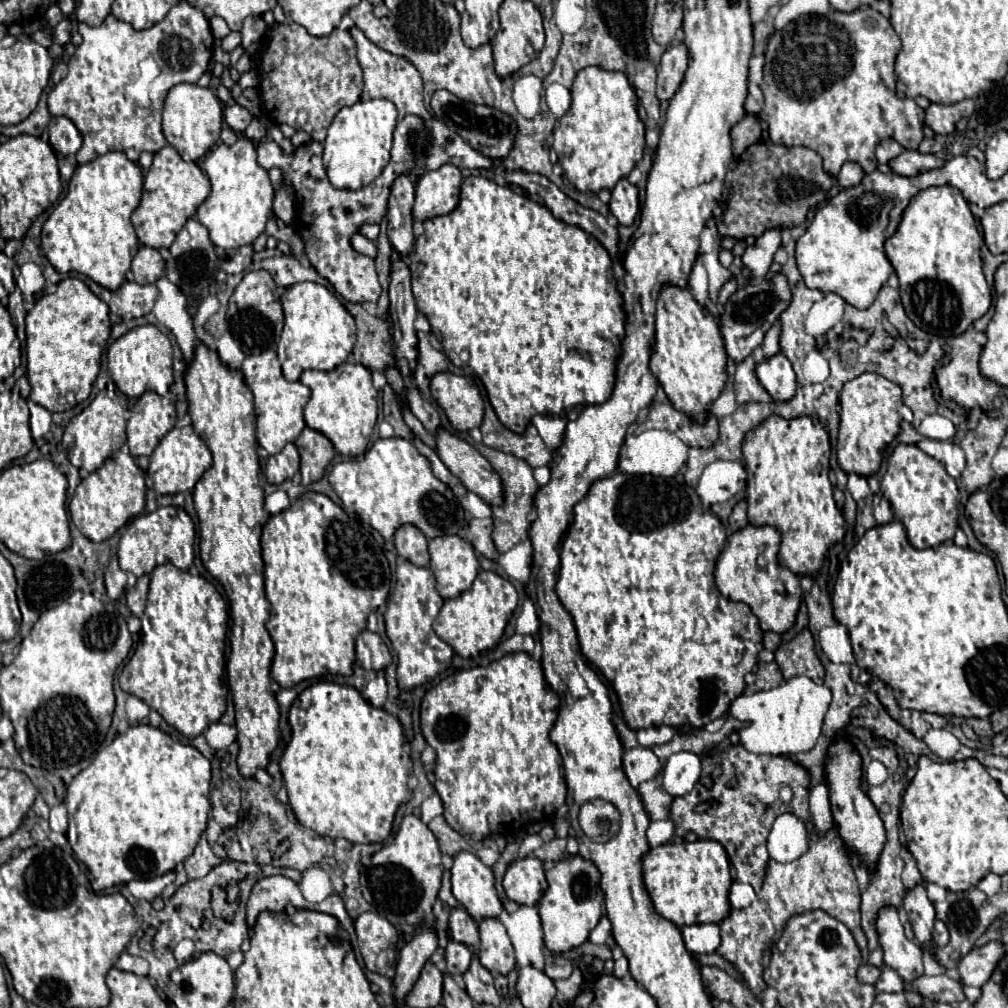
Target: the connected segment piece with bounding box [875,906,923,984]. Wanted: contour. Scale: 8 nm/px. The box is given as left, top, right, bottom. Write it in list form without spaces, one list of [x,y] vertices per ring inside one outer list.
[[[883,906],[875,918],[877,940],[883,950],[883,962],[891,966],[907,984],[923,974],[923,950],[905,936],[903,922],[895,906]]]

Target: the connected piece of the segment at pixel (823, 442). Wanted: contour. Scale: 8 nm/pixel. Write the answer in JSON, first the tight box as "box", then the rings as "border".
{"box":[743,414,845,576],"border":[[[773,414],[765,418],[759,426],[755,426],[751,432],[747,432],[743,440],[743,460],[747,470],[745,498],[749,504],[749,522],[755,526],[769,524],[781,532],[783,540],[781,540],[779,562],[799,576],[803,572],[815,576],[815,572],[821,568],[827,548],[839,542],[845,534],[845,520],[833,500],[833,486],[827,476],[829,456],[831,456],[829,432],[823,426],[823,422],[813,416],[799,416],[787,420]]]}

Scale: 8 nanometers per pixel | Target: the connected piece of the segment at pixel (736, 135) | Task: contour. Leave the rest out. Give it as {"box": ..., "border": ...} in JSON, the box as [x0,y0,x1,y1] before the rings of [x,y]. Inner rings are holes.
{"box":[731,116,761,156],"border":[[[747,116],[735,128],[731,128],[731,140],[733,140],[733,154],[735,156],[741,156],[747,146],[759,142],[761,130],[755,126],[757,126],[757,120],[753,116]]]}

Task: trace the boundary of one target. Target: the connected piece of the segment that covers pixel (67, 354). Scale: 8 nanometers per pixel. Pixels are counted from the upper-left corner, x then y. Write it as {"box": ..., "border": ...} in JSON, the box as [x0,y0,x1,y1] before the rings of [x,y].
{"box":[25,278,111,412],"border":[[[65,278],[53,294],[37,300],[25,318],[27,322],[27,378],[35,404],[49,412],[65,412],[71,408],[67,394],[73,392],[77,402],[91,394],[91,386],[99,374],[101,352],[111,334],[109,308],[99,300],[83,280]]]}

